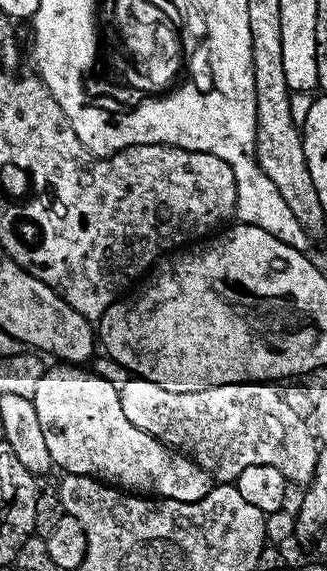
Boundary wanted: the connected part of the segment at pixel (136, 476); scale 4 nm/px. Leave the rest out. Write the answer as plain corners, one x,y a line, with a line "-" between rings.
82,367
47,368
36,383
32,398
36,415
40,415
40,427
44,427
44,439
48,446
48,455
52,455
55,466
63,474
75,473
85,477
96,477
99,481
115,486
123,491
133,491
138,495
167,497
177,501
199,501
208,495
212,488
212,478
187,454
175,451
169,445
163,445
157,437
132,427
124,419
124,407
120,407
119,386
106,378
87,371

